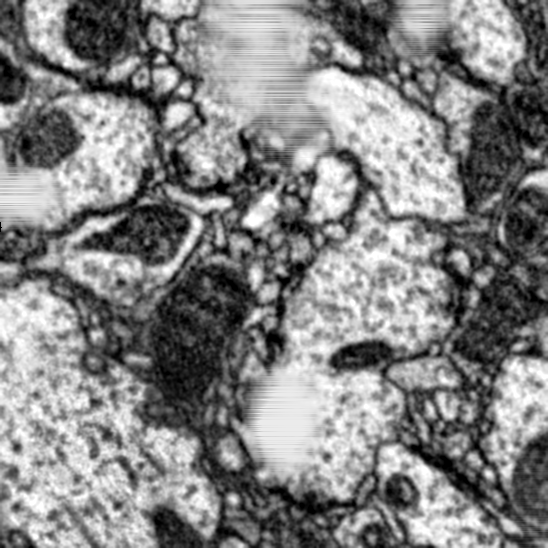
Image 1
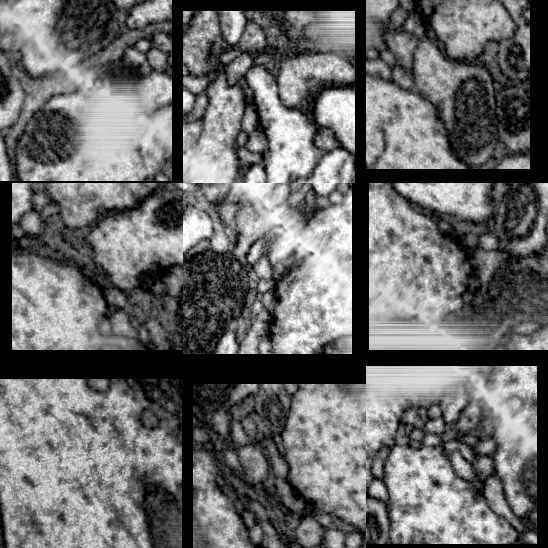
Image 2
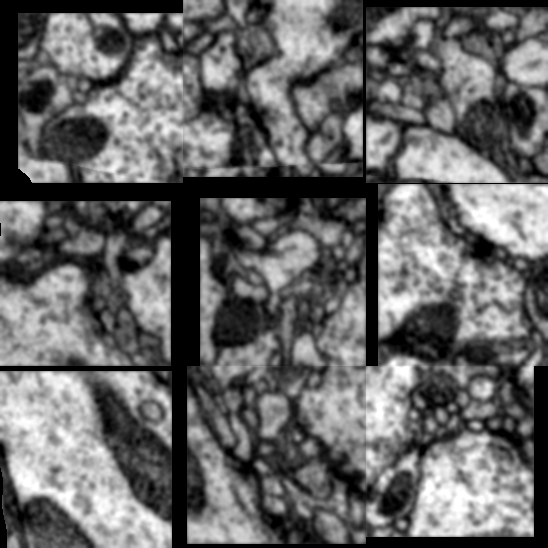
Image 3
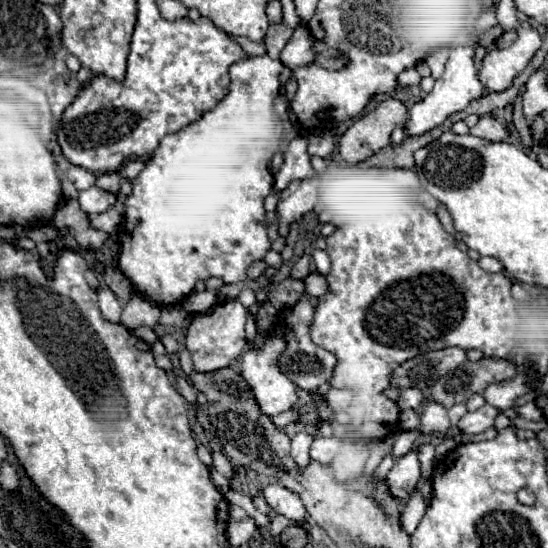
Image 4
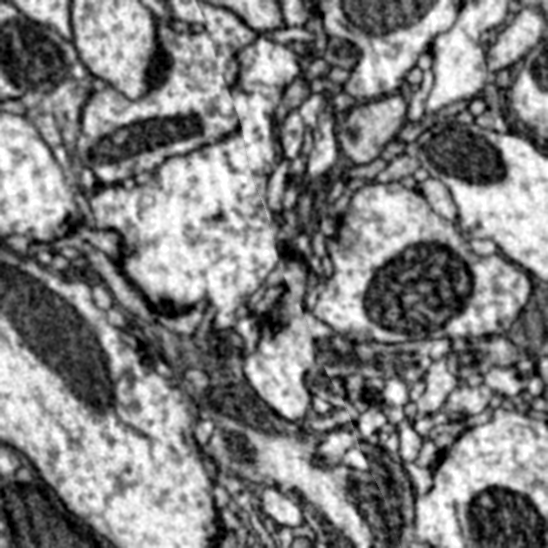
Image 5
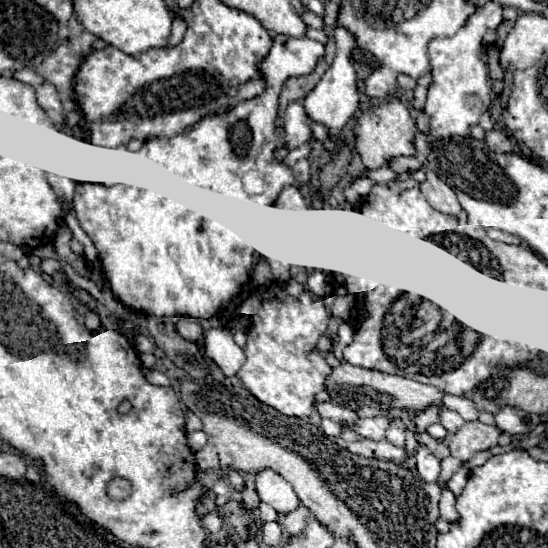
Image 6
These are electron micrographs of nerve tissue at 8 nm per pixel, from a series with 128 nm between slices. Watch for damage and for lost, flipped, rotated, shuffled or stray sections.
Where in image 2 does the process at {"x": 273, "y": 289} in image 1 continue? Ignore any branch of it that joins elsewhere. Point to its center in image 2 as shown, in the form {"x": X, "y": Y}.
{"x": 264, "y": 270}

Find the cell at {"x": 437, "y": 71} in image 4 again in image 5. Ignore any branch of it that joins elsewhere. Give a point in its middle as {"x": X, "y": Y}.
{"x": 416, "y": 109}

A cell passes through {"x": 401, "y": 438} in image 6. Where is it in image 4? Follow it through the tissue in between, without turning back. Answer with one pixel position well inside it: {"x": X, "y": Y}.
{"x": 412, "y": 398}

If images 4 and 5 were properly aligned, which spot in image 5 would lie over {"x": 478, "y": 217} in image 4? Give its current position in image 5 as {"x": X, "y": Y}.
{"x": 472, "y": 202}

